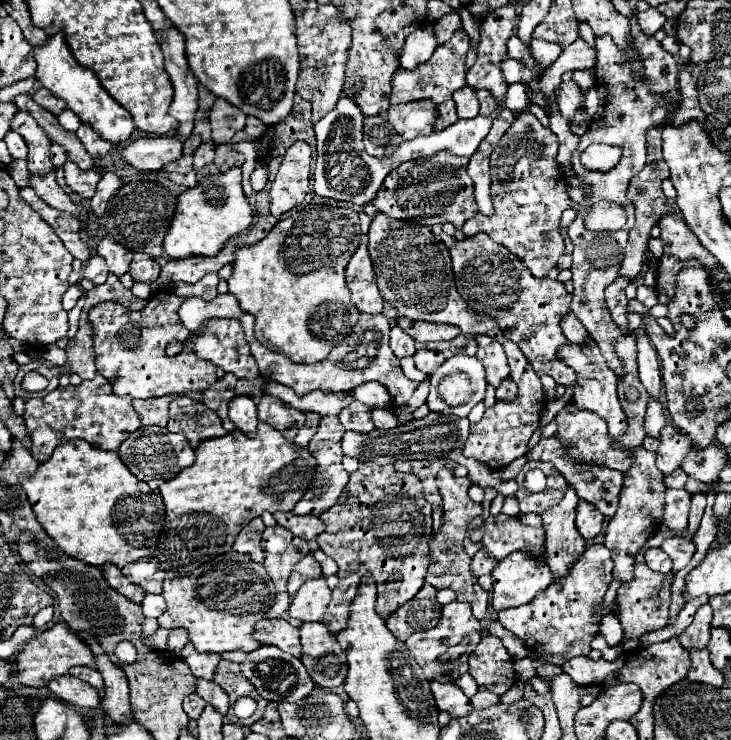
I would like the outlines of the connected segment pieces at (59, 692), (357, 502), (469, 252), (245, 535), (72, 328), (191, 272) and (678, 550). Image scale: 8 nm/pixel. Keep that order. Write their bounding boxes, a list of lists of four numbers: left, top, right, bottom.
[[47,674,101,708],[317,464,431,632],[449,232,577,400],[233,518,265,562],[67,296,85,338],[151,236,241,290],[661,536,695,572]]

